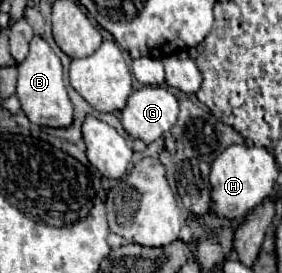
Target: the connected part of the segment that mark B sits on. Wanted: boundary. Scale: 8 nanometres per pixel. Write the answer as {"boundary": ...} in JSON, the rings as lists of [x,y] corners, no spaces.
{"boundary":[[[35,35],[29,45],[29,55],[23,63],[17,67],[17,97],[21,99],[21,107],[31,123],[45,125],[45,127],[67,127],[73,123],[73,107],[67,97],[67,89],[63,83],[63,71],[61,61],[57,53],[51,49],[51,45]]]}

